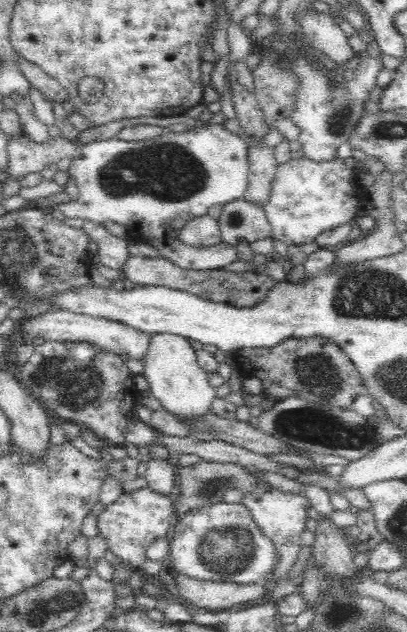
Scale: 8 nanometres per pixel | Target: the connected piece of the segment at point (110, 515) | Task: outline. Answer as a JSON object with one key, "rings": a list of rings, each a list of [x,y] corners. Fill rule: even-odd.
{"rings":[[[146,488],[132,494],[122,494],[116,501],[108,504],[98,516],[99,535],[107,540],[109,549],[118,556],[119,561],[130,567],[140,569],[145,552],[157,538],[162,538],[170,526],[173,516],[172,500]]]}

